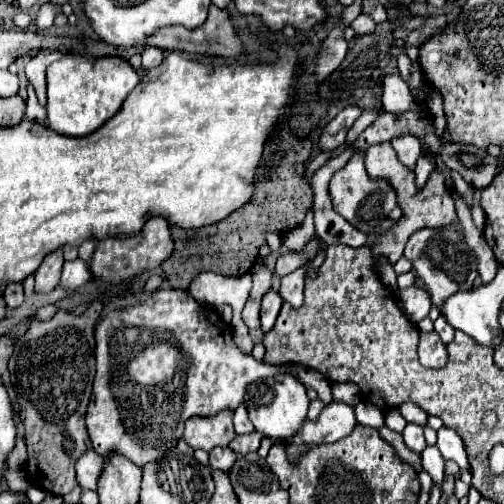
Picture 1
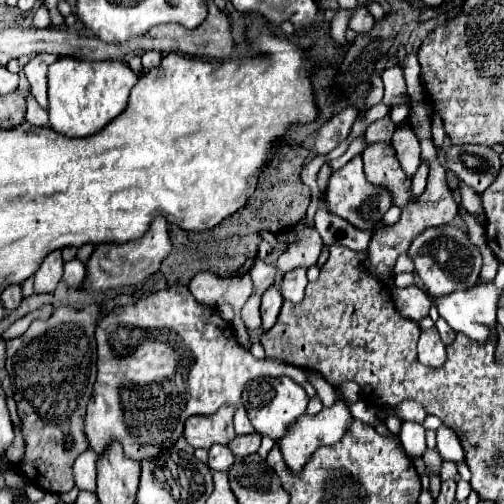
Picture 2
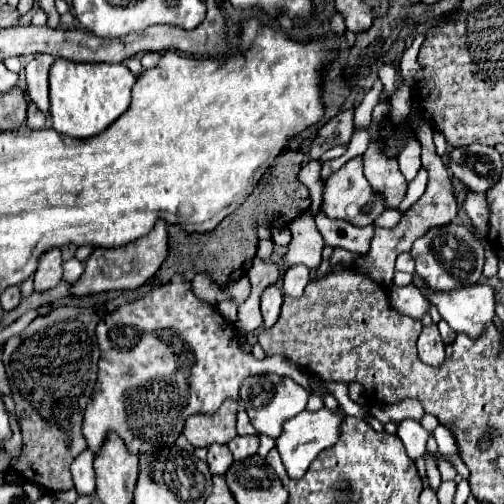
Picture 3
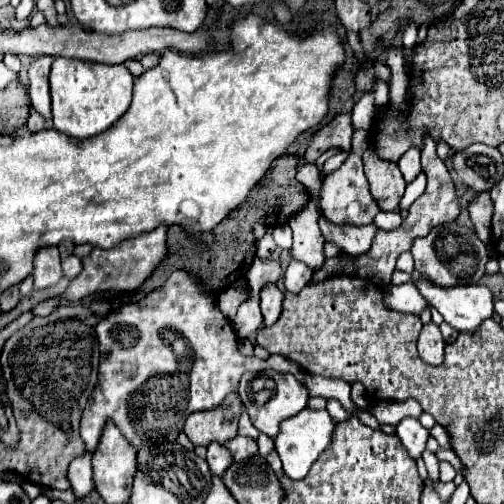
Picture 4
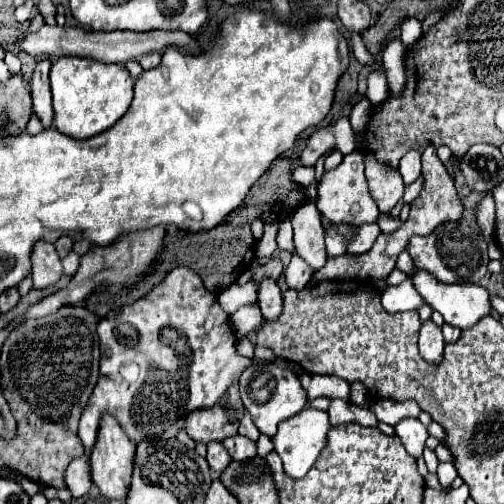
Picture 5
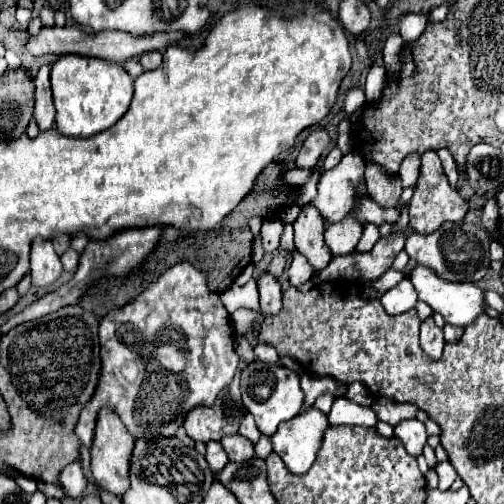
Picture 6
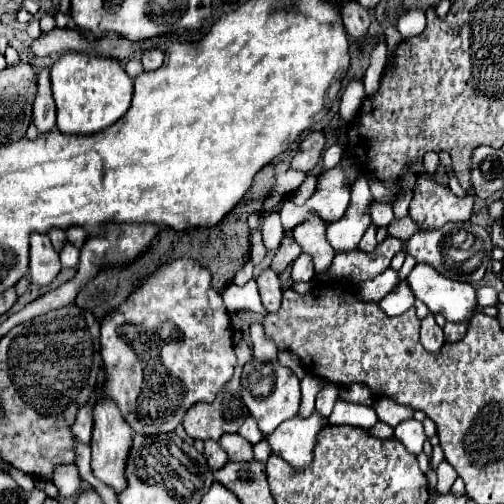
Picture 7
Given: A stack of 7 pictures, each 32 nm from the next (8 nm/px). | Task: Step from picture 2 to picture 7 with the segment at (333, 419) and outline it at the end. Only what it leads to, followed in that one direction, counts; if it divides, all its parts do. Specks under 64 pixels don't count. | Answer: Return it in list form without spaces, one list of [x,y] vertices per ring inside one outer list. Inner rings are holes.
[[[314,412],[310,418],[292,418],[286,420],[268,436],[270,452],[284,458],[288,464],[292,464],[296,470],[308,468],[312,462],[312,450],[316,444],[318,432],[326,426],[326,420]]]

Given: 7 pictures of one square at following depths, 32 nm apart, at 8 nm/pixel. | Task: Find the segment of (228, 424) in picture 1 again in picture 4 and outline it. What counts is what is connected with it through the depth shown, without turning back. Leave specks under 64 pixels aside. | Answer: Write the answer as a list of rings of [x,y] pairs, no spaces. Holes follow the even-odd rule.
[[[230,392],[224,402],[220,402],[220,408],[214,408],[212,412],[192,412],[184,424],[184,432],[196,446],[208,446],[210,442],[224,444],[238,434],[242,410],[238,392]]]

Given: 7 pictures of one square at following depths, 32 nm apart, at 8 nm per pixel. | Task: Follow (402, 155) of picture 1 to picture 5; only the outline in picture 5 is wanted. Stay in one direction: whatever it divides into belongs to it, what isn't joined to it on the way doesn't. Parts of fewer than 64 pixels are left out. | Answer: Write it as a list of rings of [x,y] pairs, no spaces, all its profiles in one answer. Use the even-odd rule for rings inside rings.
[[[408,152],[399,163],[399,172],[404,185],[410,185],[421,175],[421,153]]]

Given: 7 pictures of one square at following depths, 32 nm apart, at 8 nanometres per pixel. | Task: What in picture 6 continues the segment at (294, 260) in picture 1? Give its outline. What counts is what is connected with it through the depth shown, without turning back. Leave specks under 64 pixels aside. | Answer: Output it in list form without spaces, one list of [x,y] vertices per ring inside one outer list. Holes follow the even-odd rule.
[[[304,208],[300,218],[294,222],[294,244],[314,264],[314,270],[320,272],[332,260],[332,252],[324,242],[326,224],[316,208]]]

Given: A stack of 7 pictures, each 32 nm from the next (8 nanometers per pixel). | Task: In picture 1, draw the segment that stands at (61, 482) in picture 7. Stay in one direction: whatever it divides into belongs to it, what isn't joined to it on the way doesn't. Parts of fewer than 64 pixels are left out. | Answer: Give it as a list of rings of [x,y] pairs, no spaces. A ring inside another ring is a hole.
[[[94,450],[84,452],[84,456],[80,456],[80,460],[76,462],[78,486],[82,486],[86,490],[96,490],[102,464],[104,464],[104,458],[100,454],[96,454]]]

